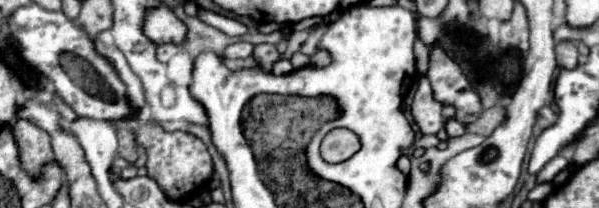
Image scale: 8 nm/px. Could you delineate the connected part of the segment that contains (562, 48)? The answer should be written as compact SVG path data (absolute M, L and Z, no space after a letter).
M559 42L557 48L557 62L561 68L575 68L577 66L577 48L573 42Z

